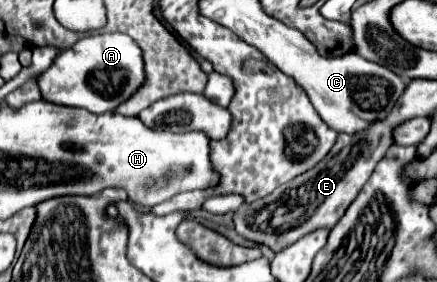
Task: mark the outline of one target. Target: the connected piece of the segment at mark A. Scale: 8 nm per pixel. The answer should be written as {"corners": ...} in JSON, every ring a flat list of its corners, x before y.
{"corners":[[124,33,84,37,74,47,60,51,54,63,36,77,44,101,66,107,82,107,96,115,114,111,142,85,142,81,144,81,142,51]]}

